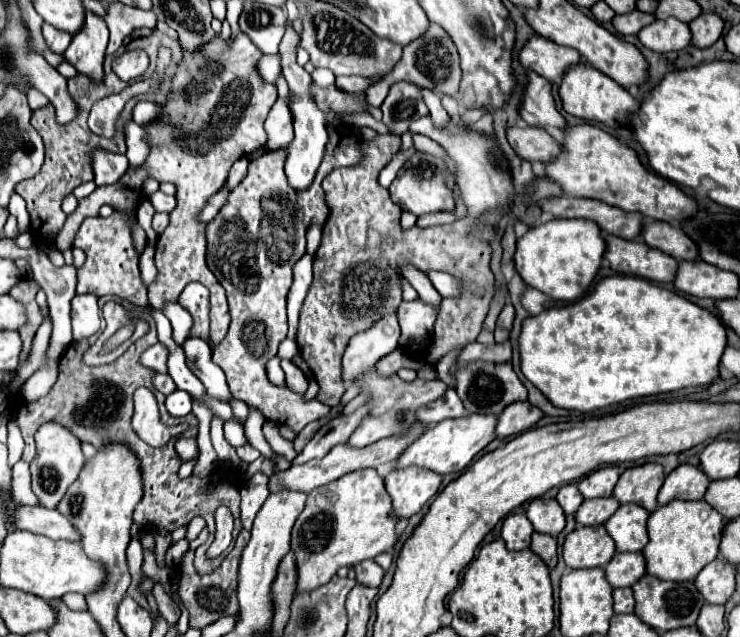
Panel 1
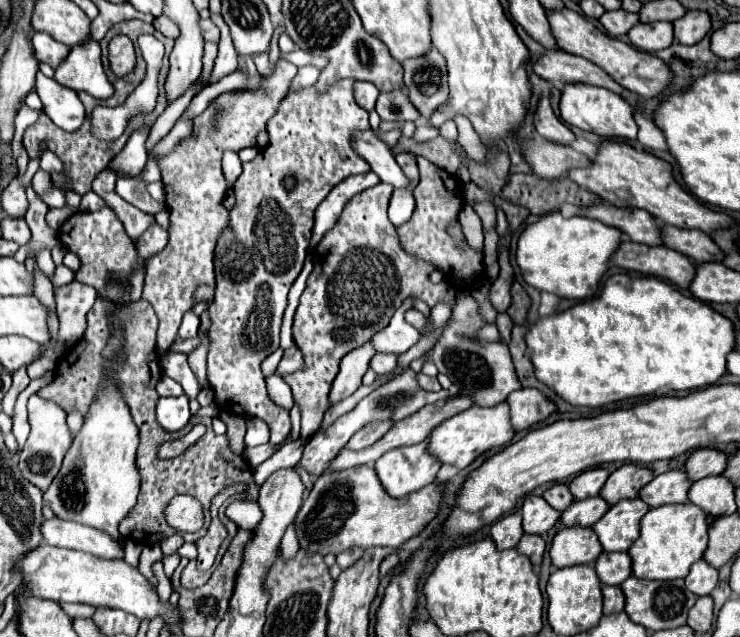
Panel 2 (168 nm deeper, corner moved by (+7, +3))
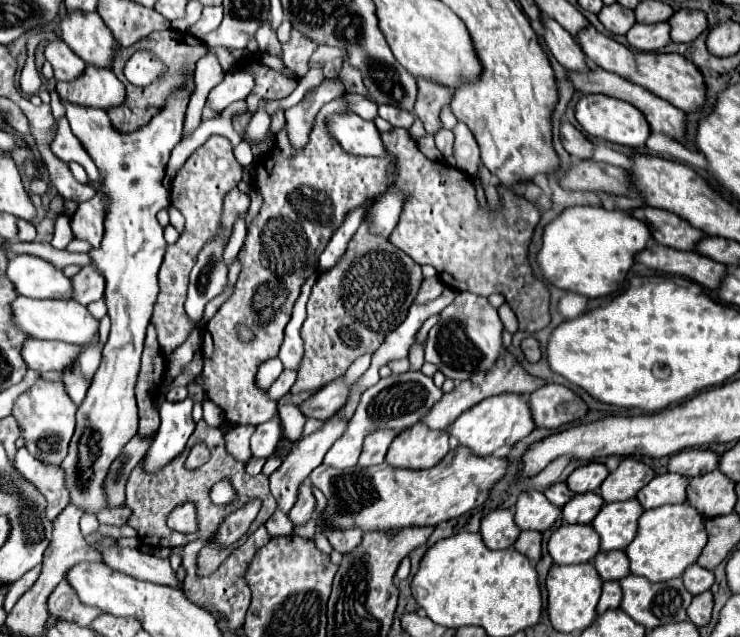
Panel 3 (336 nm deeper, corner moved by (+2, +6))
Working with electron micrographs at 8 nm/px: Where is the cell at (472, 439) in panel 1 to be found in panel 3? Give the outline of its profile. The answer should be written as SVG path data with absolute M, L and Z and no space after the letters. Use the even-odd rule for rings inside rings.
M509 393L509 395L497 395L497 397L489 397L477 405L473 405L469 411L461 413L457 417L457 421L451 425L451 435L459 439L461 445L469 447L475 455L503 455L511 449L511 445L515 445L517 441L521 441L523 437L527 437L531 431L535 429L533 417L531 417L531 409L529 409L529 401L527 397L521 397L519 393Z

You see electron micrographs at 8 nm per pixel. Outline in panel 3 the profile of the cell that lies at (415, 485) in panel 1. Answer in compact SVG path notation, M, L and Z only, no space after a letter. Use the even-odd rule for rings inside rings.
M413 425L399 433L389 445L385 461L393 467L429 469L441 461L449 451L447 431L425 429L425 425Z

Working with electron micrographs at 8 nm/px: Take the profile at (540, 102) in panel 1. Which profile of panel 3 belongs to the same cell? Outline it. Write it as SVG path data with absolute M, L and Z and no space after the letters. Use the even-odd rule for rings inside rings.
M569 121L561 123L561 143L577 159L591 159L593 157L595 145L581 131L577 131Z

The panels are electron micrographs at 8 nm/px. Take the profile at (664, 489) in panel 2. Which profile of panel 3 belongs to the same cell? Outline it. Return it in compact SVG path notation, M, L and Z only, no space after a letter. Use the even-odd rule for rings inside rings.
M677 473L657 475L637 493L637 501L643 505L643 509L653 509L669 503L683 503L687 483L689 479Z

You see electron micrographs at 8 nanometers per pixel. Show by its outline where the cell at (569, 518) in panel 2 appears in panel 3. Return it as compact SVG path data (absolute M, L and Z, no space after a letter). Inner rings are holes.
M583 493L573 495L563 507L563 521L565 523L591 523L595 513L603 507L603 497L599 493Z

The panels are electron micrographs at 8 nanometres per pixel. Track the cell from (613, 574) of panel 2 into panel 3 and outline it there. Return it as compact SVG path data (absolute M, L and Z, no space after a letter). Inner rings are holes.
M599 551L593 559L593 565L603 581L619 581L629 575L629 559L625 551Z

